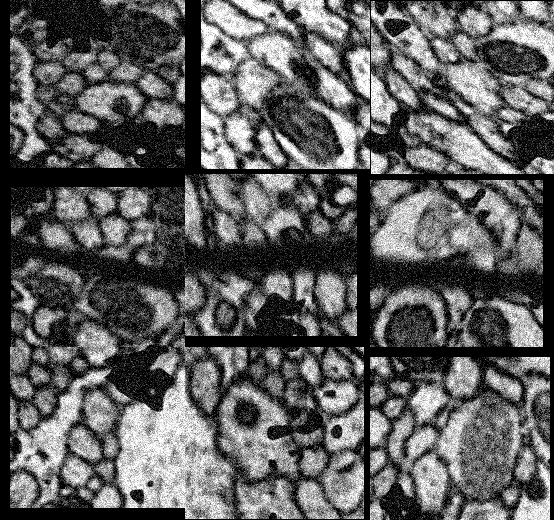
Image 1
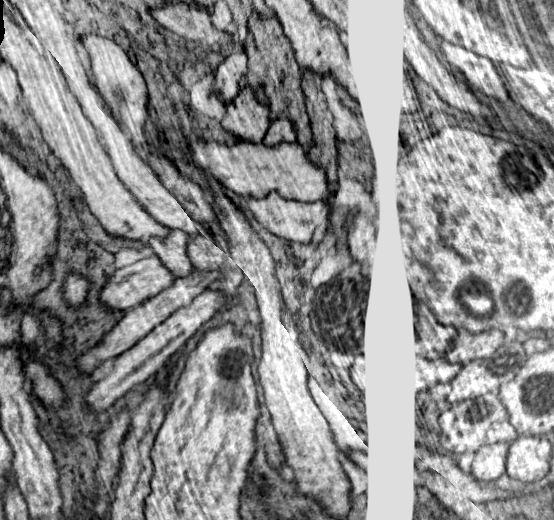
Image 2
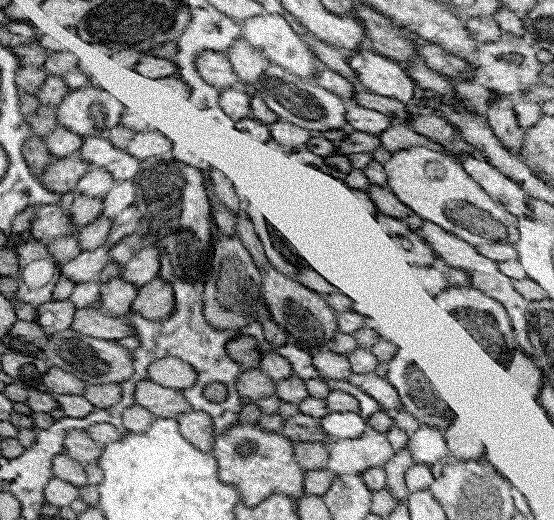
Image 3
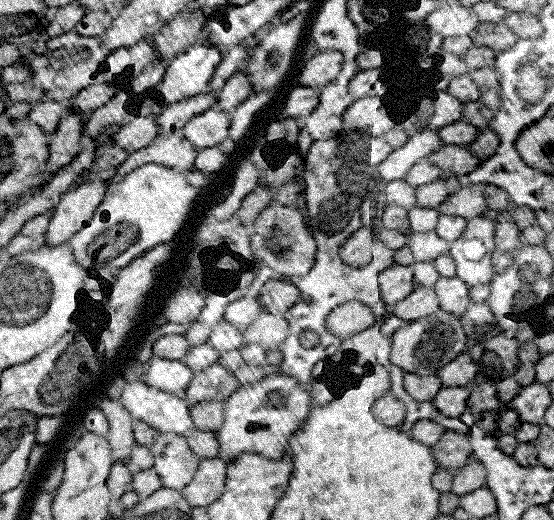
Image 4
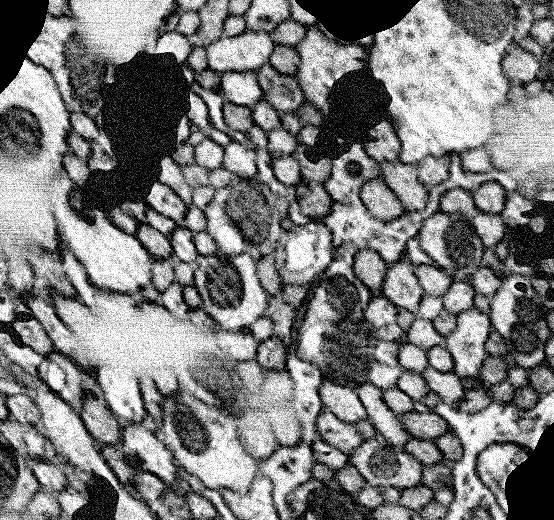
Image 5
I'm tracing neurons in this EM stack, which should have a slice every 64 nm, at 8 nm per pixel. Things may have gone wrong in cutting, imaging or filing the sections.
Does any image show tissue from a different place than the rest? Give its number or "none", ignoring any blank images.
2

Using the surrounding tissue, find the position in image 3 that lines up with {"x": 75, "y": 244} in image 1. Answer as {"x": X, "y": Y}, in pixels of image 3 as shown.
{"x": 48, "y": 256}

